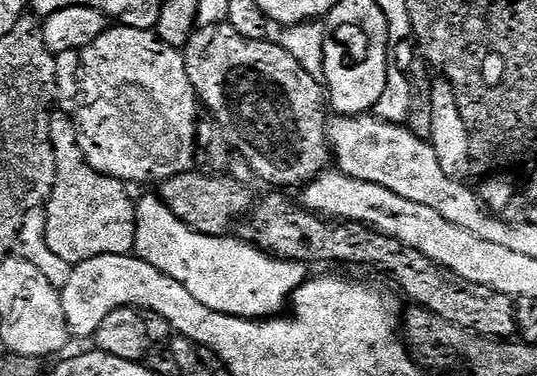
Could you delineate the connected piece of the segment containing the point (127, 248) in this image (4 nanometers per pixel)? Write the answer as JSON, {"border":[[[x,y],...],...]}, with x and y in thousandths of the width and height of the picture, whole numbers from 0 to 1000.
{"border":[[[101,293],[91,309],[91,372],[102,407],[102,492],[82,543],[86,572],[86,614],[80,630],[88,641],[88,662],[102,673],[119,699],[142,705],[155,694],[169,694],[169,684],[194,678],[236,678],[255,652],[255,556],[250,521],[240,521],[242,500],[214,471],[199,471],[177,449],[155,418],[143,372],[143,330],[128,309]]]}

